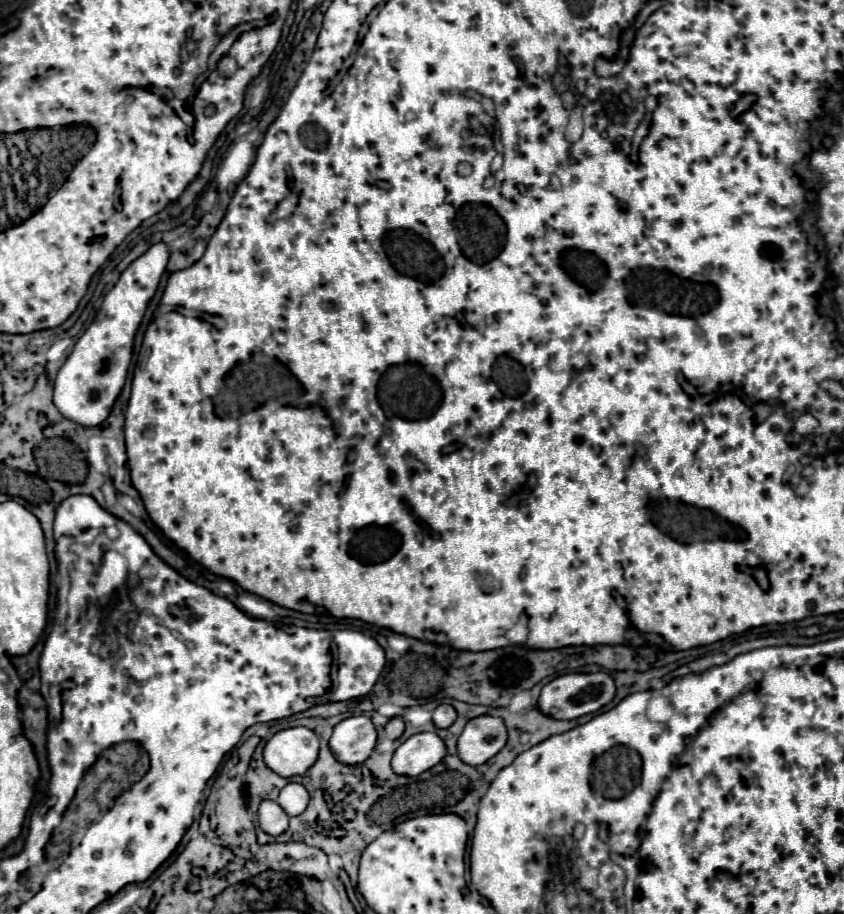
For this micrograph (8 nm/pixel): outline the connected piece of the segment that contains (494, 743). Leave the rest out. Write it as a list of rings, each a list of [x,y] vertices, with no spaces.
[[[479,716],[467,722],[457,740],[457,754],[469,766],[485,764],[507,742],[507,730],[501,718]]]

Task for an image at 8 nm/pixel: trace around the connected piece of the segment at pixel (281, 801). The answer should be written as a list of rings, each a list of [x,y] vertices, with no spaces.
[[[291,782],[291,784],[287,784],[287,786],[281,790],[281,794],[279,794],[279,798],[277,798],[277,804],[279,804],[289,816],[299,816],[299,814],[305,812],[305,808],[307,808],[307,804],[309,804],[309,794],[307,794],[305,786]]]

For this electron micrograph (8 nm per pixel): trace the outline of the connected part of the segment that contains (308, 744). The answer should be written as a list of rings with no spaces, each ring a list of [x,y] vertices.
[[[303,726],[279,730],[271,736],[263,750],[265,764],[283,778],[303,776],[317,760],[317,754],[319,740],[313,730]]]

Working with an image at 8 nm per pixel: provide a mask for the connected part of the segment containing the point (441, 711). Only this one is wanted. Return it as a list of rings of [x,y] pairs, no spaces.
[[[441,704],[433,710],[433,722],[437,728],[449,728],[455,722],[455,718],[457,718],[457,712],[449,704]]]

